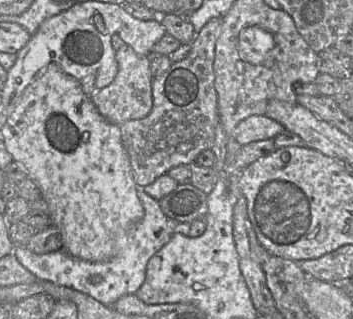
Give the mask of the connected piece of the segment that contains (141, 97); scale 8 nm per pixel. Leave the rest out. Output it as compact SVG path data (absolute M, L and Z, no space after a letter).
M118 35L112 37L112 46L118 64L113 82L91 95L91 100L100 114L109 122L120 125L129 120L146 117L153 106L150 55L137 54Z

